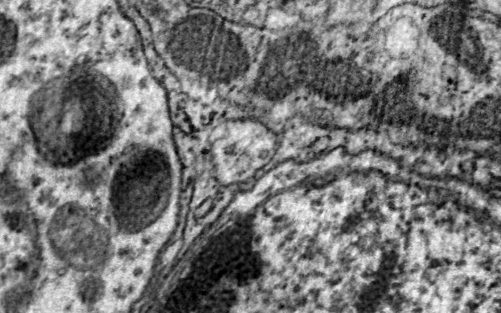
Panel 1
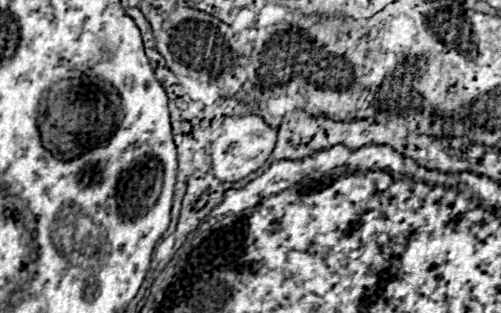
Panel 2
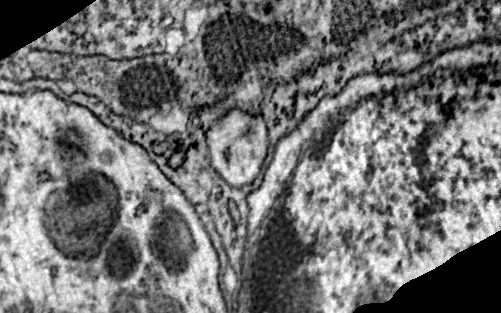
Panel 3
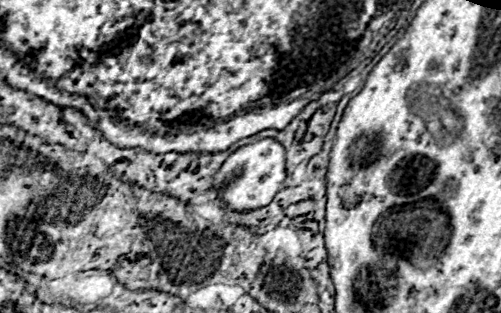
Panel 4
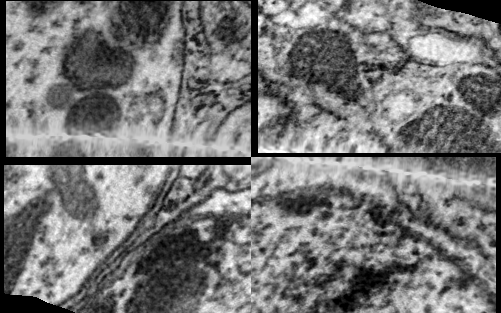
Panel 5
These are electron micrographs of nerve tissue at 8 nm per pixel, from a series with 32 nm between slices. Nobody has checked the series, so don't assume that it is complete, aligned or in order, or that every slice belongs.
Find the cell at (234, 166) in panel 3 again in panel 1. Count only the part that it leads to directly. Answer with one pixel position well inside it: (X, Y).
(250, 146)

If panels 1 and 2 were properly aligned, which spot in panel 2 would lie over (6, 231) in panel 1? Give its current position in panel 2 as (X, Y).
(8, 229)

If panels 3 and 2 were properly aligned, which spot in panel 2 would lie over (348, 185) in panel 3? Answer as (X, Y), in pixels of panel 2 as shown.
(316, 236)

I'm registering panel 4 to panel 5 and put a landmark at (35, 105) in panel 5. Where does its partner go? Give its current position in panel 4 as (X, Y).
(473, 176)

